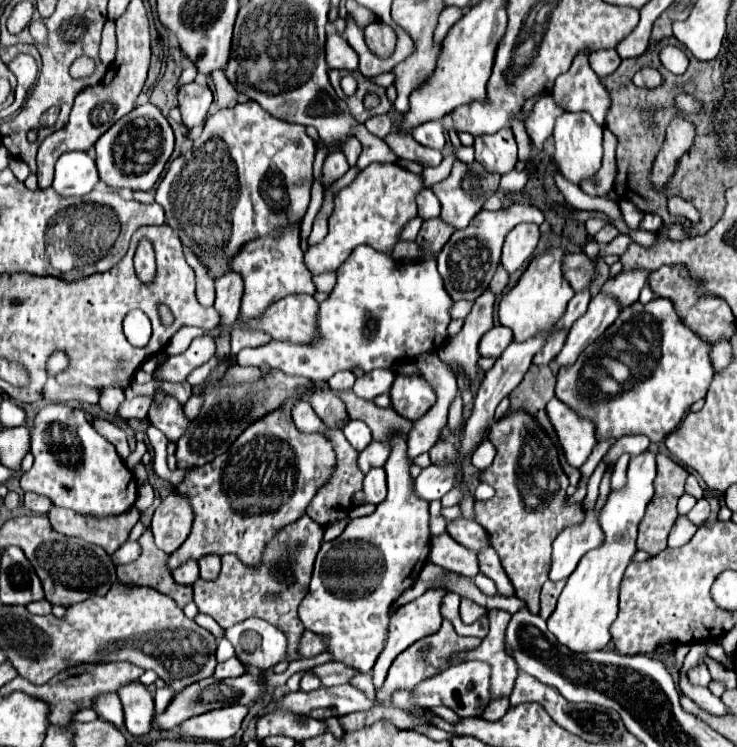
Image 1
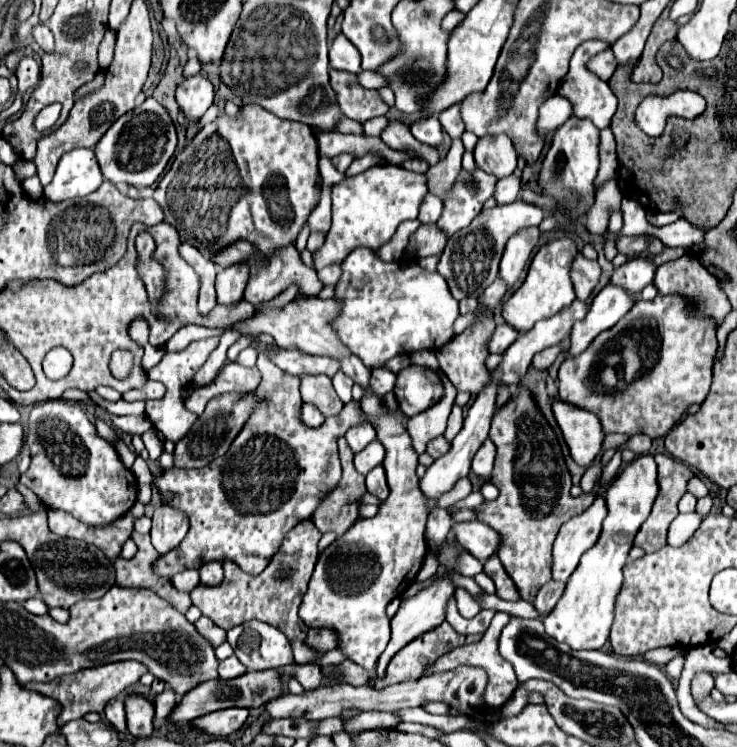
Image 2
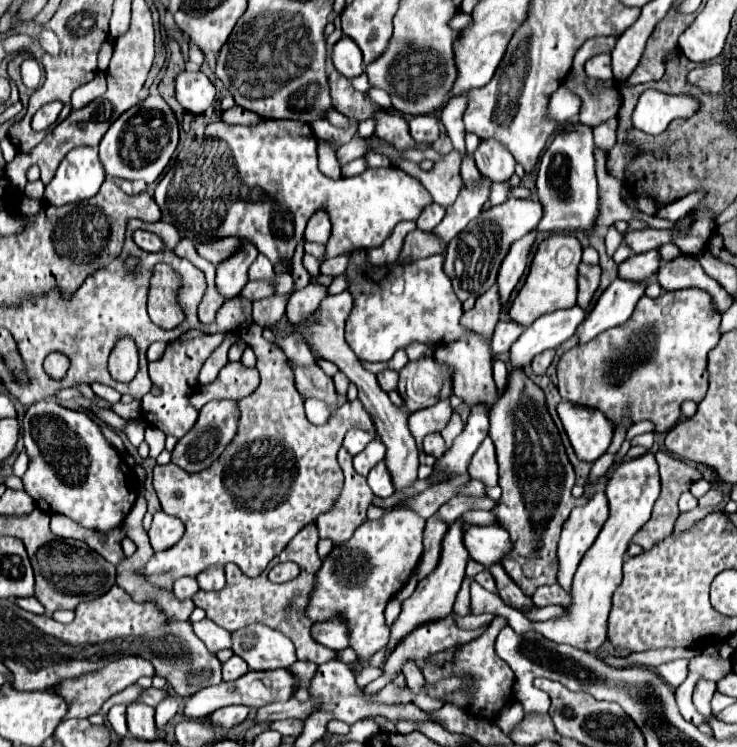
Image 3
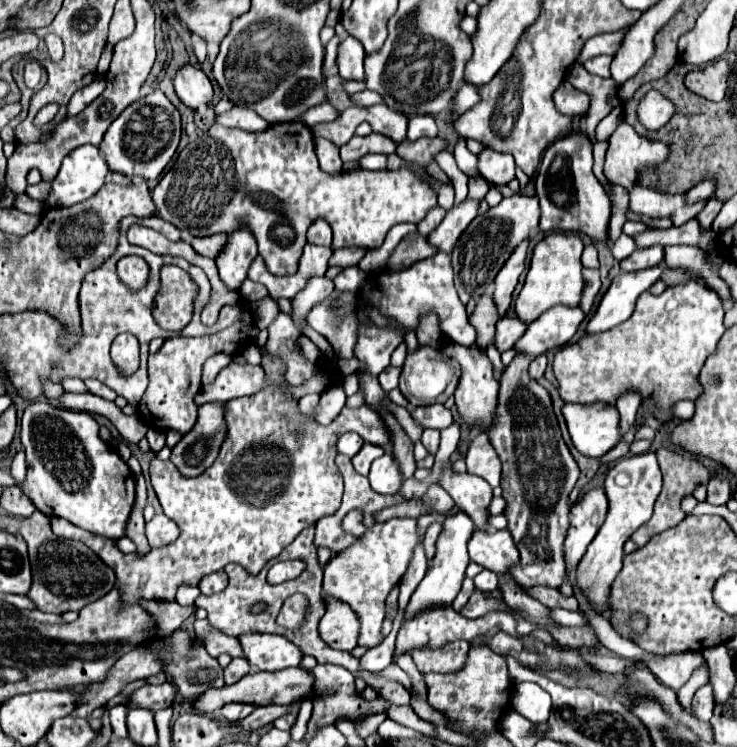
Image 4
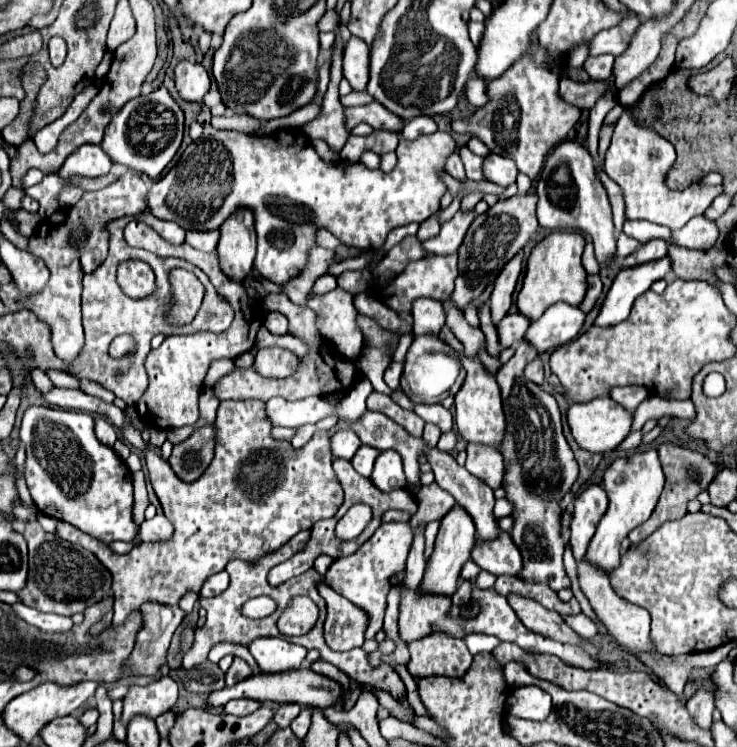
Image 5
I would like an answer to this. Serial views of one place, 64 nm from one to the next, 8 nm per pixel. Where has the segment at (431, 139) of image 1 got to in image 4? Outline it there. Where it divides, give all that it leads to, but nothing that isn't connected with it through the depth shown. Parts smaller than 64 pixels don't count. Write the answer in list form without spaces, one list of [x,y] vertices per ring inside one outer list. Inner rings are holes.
[[[414,116],[408,122],[408,140],[418,140],[424,136],[434,138],[438,134],[436,122],[432,116]]]

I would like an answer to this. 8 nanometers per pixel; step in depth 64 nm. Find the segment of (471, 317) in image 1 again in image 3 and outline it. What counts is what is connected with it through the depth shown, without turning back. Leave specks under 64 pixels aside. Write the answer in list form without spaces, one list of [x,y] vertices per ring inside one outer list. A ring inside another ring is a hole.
[[[476,332],[466,334],[464,338],[450,342],[450,344],[440,344],[436,348],[436,360],[444,366],[450,366],[452,370],[452,392],[460,398],[464,398],[464,404],[470,408],[476,404],[482,404],[488,400],[488,404],[494,404],[496,400],[496,384],[492,378],[492,350],[490,350],[490,338],[484,338]]]

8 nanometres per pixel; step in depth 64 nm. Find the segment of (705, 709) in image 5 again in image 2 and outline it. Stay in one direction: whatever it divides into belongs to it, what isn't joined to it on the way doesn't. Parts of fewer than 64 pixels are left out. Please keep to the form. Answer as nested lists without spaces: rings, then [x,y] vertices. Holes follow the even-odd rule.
[[[698,672],[692,678],[692,694],[698,696],[698,700],[706,694],[710,694],[710,690],[714,688],[714,678],[708,672]]]

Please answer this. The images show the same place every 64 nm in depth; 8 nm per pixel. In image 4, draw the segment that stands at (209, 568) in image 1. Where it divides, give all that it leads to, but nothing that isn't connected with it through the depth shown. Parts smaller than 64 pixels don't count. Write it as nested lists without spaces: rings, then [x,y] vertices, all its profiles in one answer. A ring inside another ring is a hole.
[[[218,570],[218,572],[212,572],[208,576],[204,576],[200,582],[198,582],[198,588],[202,594],[216,594],[216,592],[222,592],[228,584],[228,576],[224,570]]]

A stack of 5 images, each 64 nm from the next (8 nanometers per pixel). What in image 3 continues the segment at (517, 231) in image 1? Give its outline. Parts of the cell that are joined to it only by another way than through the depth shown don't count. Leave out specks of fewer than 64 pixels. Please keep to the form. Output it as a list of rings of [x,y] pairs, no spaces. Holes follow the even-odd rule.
[[[528,232],[526,236],[522,236],[520,240],[516,240],[510,246],[510,250],[500,266],[500,272],[498,272],[498,286],[500,286],[500,300],[502,302],[508,302],[510,292],[516,288],[518,280],[522,278],[534,240],[536,240],[536,232]]]

